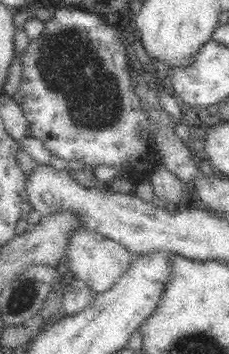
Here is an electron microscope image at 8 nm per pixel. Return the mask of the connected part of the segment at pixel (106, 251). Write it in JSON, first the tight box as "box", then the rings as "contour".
{"box":[67,228,135,295],"contour":[[[79,228],[77,234],[71,236],[67,255],[69,255],[67,264],[71,266],[71,271],[76,274],[76,278],[96,295],[108,292],[128,270],[130,262],[135,258],[127,247],[87,228]]]}

